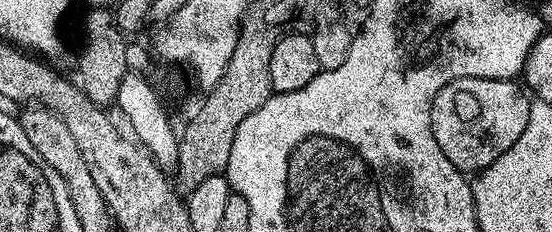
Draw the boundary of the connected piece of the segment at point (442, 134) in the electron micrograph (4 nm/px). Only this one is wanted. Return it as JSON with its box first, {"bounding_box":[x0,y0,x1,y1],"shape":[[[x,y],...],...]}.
{"bounding_box":[432,79,532,173],"shape":[[[455,79],[450,81],[434,97],[432,106],[432,132],[434,141],[446,153],[450,165],[465,173],[484,171],[518,137],[522,137],[522,129],[526,129],[526,121],[530,121],[532,103],[522,90],[521,84],[511,79]]]}

